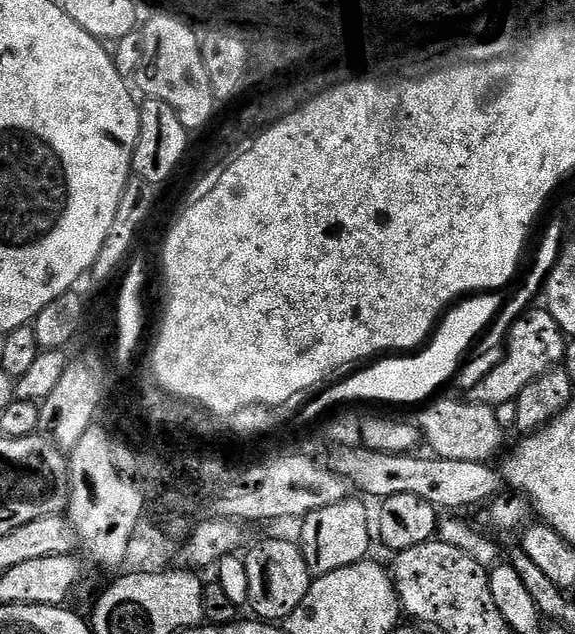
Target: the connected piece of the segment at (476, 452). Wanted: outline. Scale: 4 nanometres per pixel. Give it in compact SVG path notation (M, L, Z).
M469 399L436 401L430 402L417 420L422 438L424 435L430 447L428 450L436 457L458 462L490 462L507 437L505 430L497 423L494 408Z

